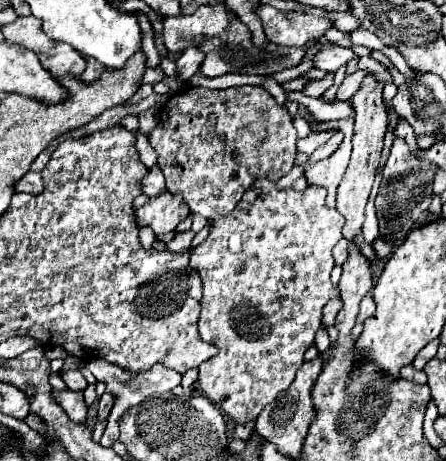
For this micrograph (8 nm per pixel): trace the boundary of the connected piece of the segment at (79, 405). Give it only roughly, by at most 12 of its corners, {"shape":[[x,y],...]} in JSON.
{"shape":[[53,389],[53,399],[71,421],[85,423],[87,405],[81,391]]}

